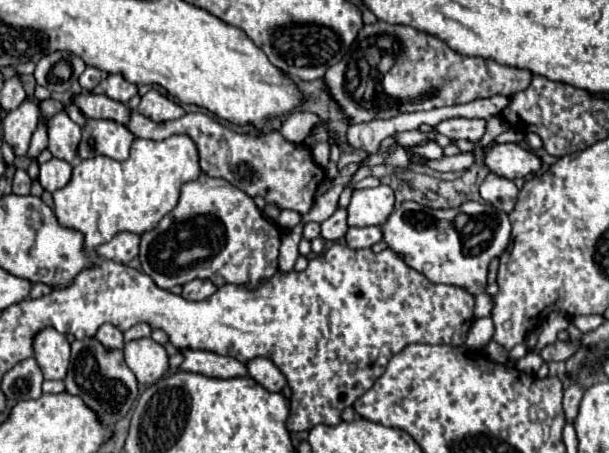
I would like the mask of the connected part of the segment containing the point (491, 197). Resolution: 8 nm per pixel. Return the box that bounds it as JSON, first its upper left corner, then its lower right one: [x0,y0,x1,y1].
[480,173,518,213]

